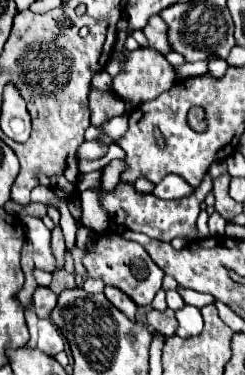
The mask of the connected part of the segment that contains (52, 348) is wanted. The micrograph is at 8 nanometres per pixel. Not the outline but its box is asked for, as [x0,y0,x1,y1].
[39,320,65,356]

